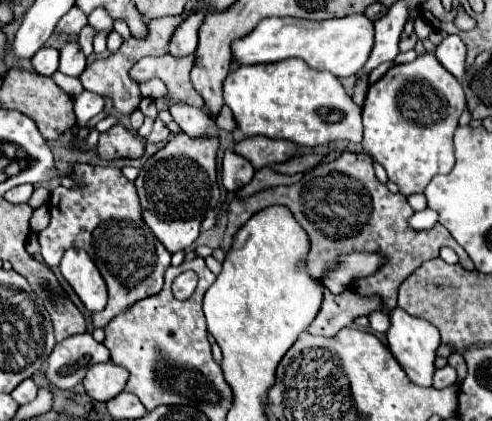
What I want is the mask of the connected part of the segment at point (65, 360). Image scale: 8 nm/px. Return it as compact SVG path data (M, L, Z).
M90 333L72 335L62 343L56 343L52 355L48 357L48 381L60 389L72 389L80 383L88 367L96 363L110 361L110 351L94 341Z

